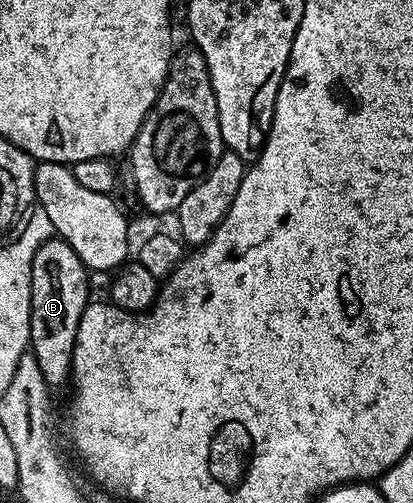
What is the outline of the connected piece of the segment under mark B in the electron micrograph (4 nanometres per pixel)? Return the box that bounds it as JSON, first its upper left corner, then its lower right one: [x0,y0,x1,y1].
[30,237,90,389]

